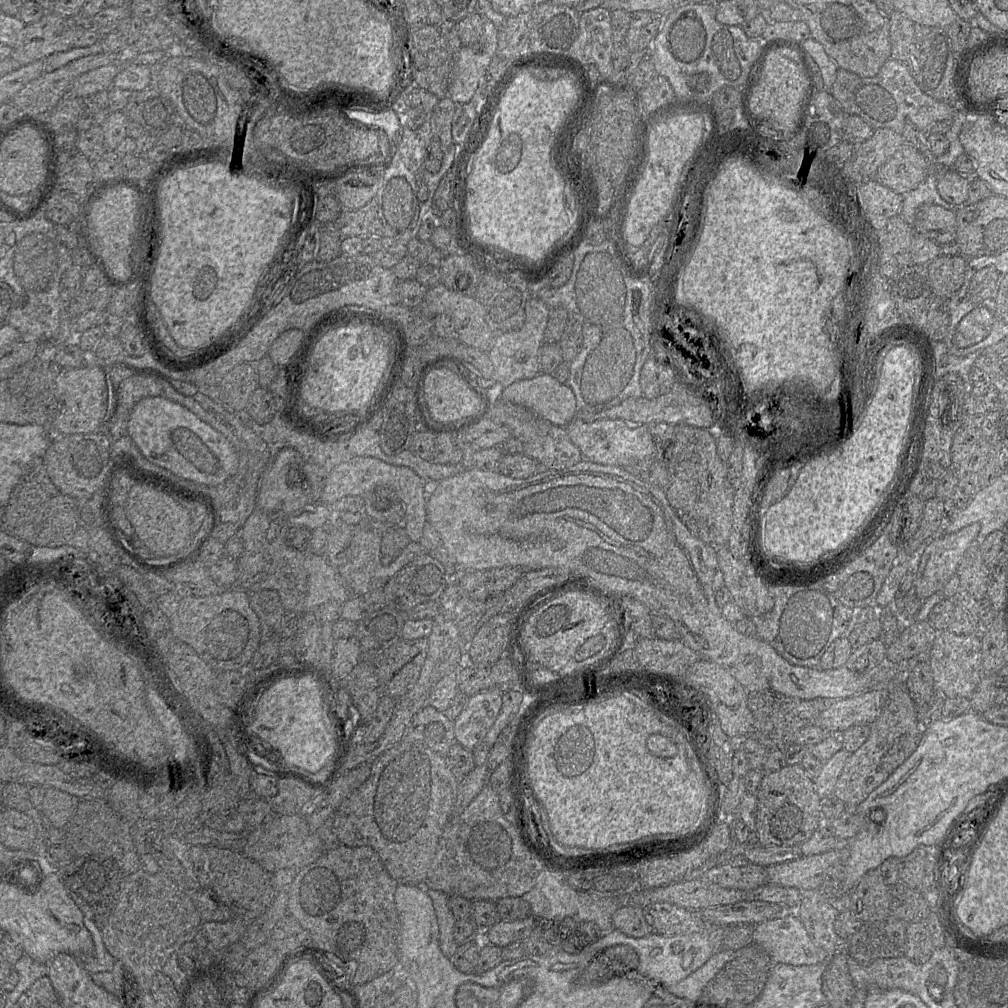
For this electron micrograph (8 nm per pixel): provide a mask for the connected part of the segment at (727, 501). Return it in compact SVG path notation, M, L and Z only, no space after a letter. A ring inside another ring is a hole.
M686 424L673 426L673 441L661 455L669 472L669 503L693 535L716 548L727 547L736 490L726 477L726 464L717 454L716 440L707 429Z

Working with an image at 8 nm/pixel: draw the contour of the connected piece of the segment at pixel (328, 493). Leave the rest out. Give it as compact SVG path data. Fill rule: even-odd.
M358 456L335 466L326 479L320 502L332 506L347 497L363 497L377 486L388 486L401 498L405 506L402 523L410 542L419 542L427 523L429 485L412 469L396 466L370 456Z

